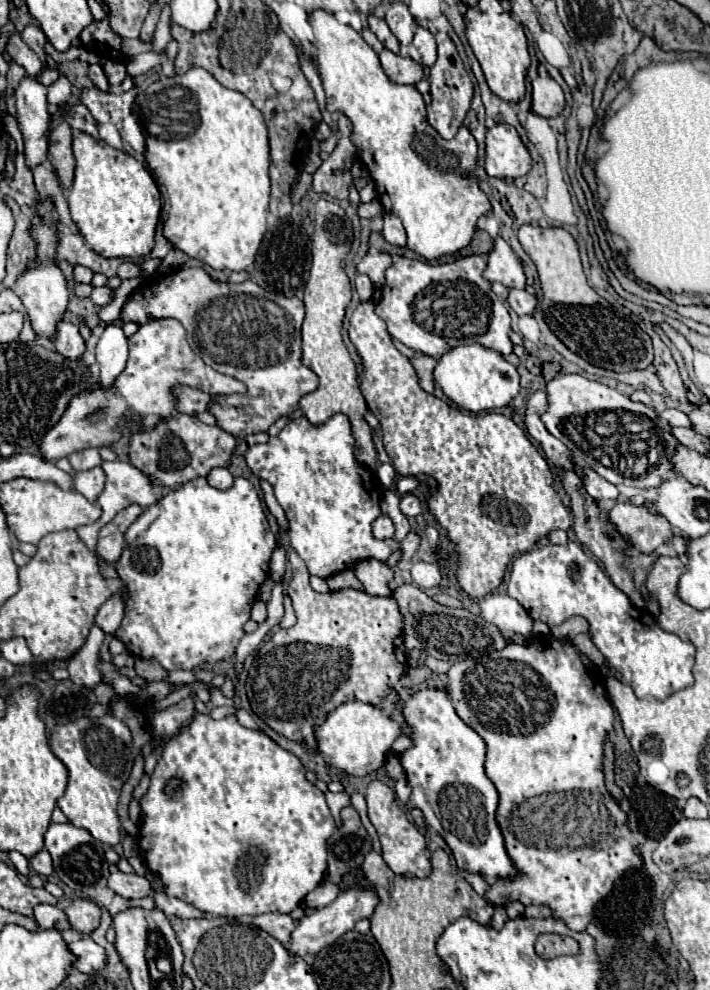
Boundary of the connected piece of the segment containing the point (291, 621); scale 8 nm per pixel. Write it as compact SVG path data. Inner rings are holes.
M284 596L284 616L280 620L280 628L290 628L296 624L296 616L294 616L294 610L292 610L292 604L288 600L288 596Z

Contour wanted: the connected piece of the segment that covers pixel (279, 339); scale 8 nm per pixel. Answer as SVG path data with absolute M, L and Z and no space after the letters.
M178 268L166 276L142 282L120 312L122 322L136 322L138 326L158 318L174 318L182 322L190 348L210 368L246 384L246 392L220 394L212 398L208 406L208 412L216 418L218 426L236 438L266 432L278 418L292 416L298 410L300 398L318 386L318 376L300 362L300 326L304 320L304 304L296 296L286 298L282 294L270 294L250 280L242 284L214 282L202 268Z

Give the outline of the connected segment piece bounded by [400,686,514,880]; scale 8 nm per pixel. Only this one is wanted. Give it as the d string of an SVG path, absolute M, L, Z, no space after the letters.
M428 686L424 690L414 692L404 702L404 722L410 728L408 738L412 740L412 748L400 754L400 764L406 772L408 786L412 788L410 800L406 802L406 808L418 808L424 814L426 826L434 828L450 846L458 870L476 872L486 876L488 880L496 878L508 878L514 876L514 864L510 864L510 858L506 856L502 834L498 832L498 826L494 824L494 812L498 806L498 792L494 784L484 774L484 756L486 756L486 744L482 744L482 738L466 726L460 716L456 714L450 696L446 690L438 690L434 686Z

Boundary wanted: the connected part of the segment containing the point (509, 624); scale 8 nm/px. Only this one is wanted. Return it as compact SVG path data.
M490 594L480 602L480 616L494 624L504 636L510 634L532 634L532 618L518 604L518 600L508 594Z

